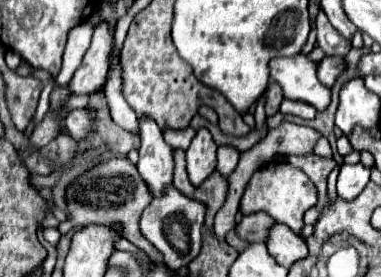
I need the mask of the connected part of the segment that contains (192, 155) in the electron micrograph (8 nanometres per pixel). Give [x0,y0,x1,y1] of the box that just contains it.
[186,127,216,185]

